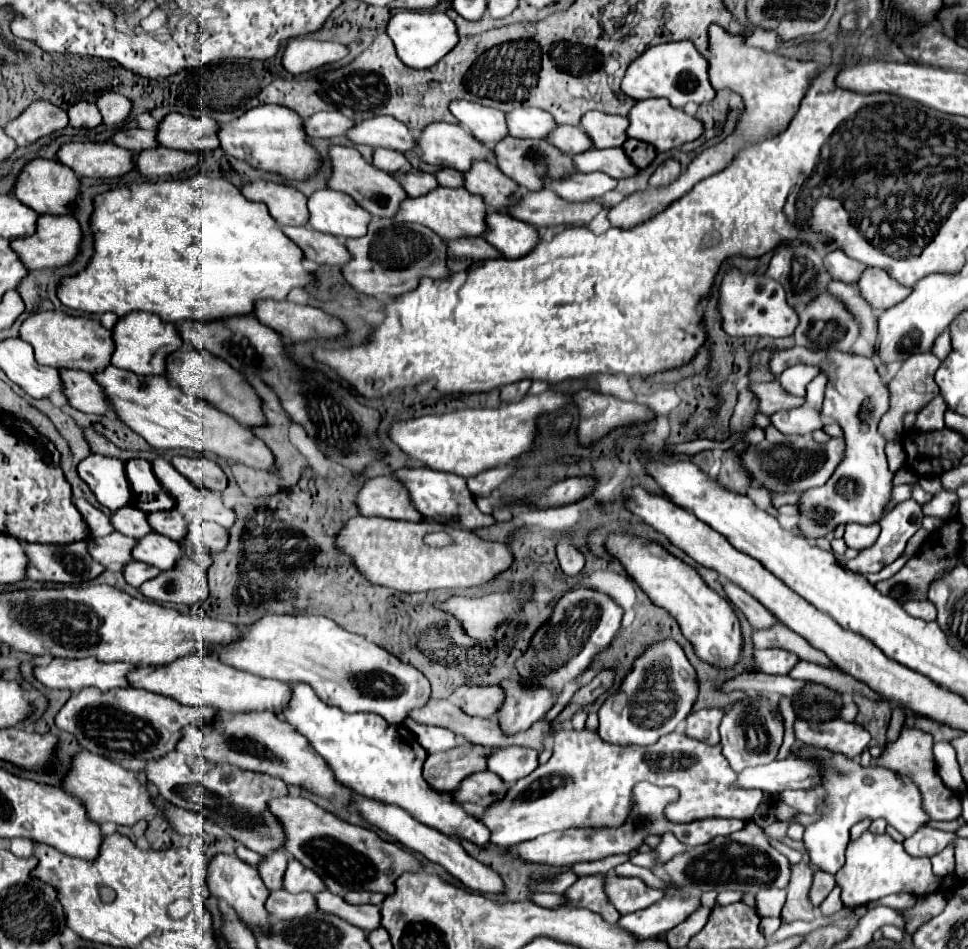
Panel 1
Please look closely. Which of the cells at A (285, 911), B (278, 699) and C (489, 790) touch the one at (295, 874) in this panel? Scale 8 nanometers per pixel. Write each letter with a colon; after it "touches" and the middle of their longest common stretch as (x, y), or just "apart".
A: touches (297, 892)
B: apart
C: apart

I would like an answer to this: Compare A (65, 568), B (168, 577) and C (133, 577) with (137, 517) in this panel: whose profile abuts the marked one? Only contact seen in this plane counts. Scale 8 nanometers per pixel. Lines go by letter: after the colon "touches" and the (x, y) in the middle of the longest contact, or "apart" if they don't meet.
A: apart
B: apart
C: apart

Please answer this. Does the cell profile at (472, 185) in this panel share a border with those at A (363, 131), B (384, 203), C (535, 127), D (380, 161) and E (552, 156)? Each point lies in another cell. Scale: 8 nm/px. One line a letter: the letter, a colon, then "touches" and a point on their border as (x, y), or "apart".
A: apart
B: apart
C: apart
D: apart
E: touches (505, 174)

